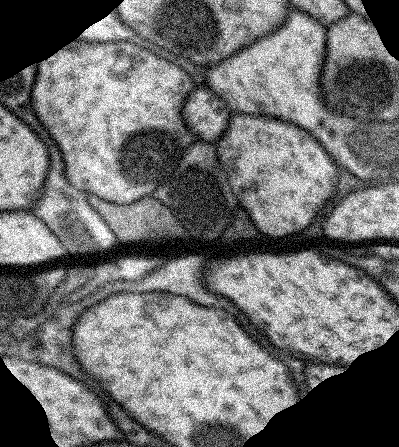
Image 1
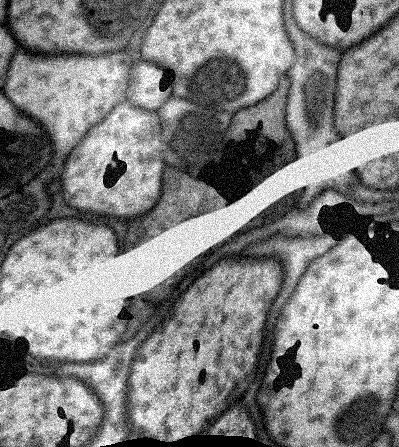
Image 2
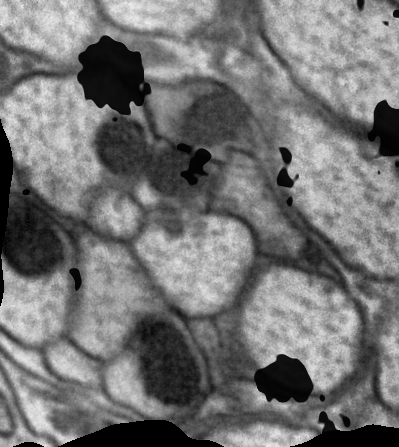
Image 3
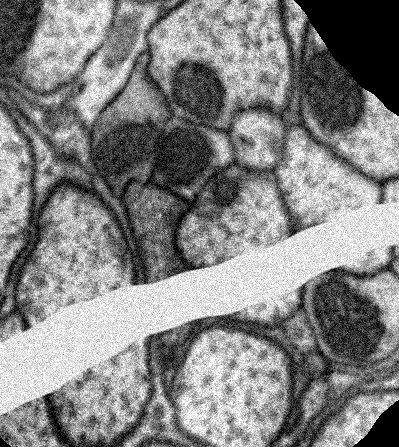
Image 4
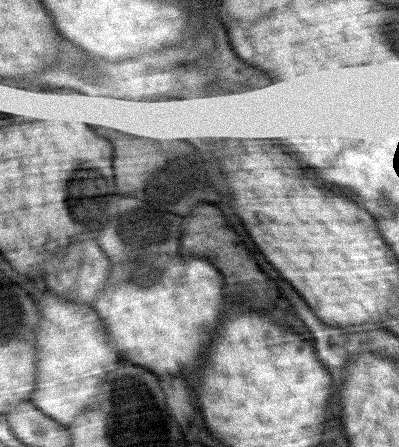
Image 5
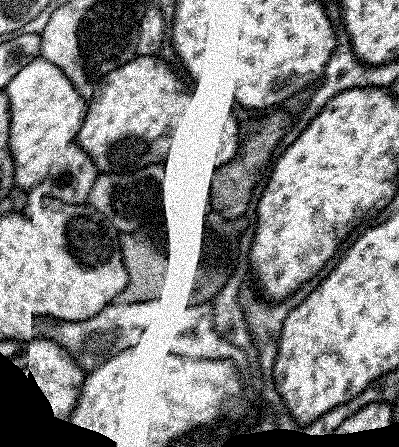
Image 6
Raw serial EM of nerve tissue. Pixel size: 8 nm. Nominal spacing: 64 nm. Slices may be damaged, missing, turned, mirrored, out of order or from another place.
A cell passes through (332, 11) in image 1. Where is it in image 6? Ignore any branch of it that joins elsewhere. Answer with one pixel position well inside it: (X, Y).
(0, 67)

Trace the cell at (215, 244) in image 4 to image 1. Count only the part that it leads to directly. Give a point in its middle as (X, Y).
(282, 177)

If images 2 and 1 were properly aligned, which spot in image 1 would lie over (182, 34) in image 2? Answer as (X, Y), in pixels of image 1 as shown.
(142, 89)

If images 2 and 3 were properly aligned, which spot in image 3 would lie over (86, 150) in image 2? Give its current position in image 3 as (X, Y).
(178, 290)

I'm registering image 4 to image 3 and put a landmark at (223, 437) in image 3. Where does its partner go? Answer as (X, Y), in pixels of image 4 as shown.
(364, 413)

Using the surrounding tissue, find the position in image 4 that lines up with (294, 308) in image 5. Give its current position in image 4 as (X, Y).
(160, 360)

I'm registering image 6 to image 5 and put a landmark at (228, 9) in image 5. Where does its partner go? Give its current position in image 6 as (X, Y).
(285, 370)

